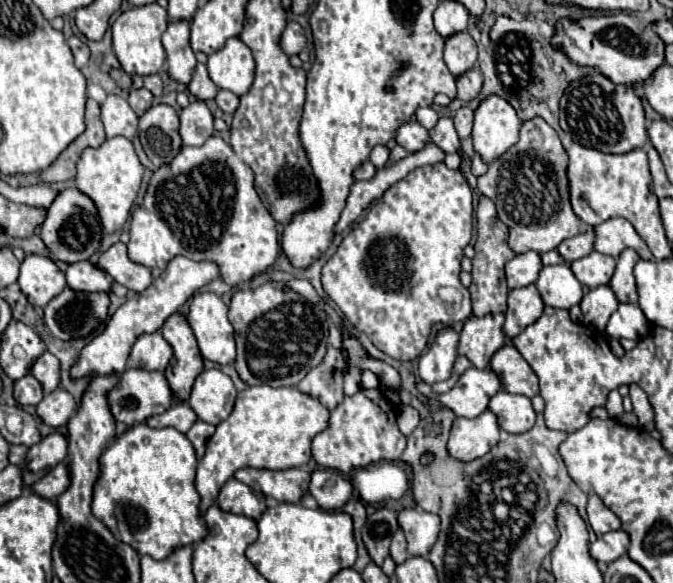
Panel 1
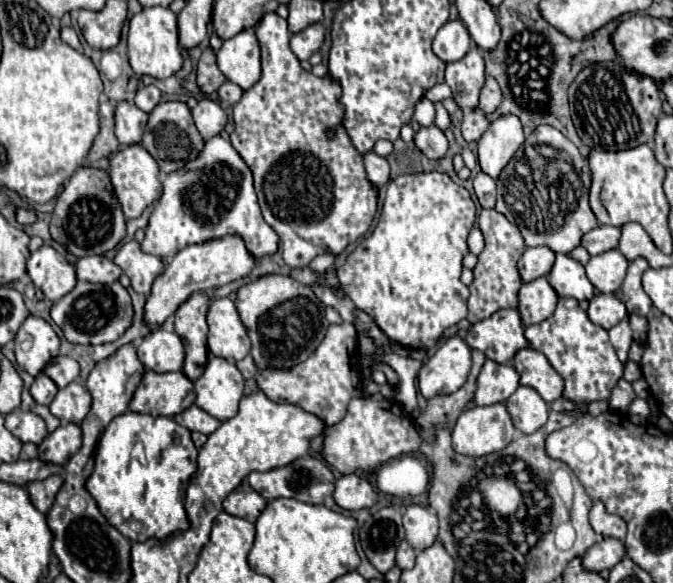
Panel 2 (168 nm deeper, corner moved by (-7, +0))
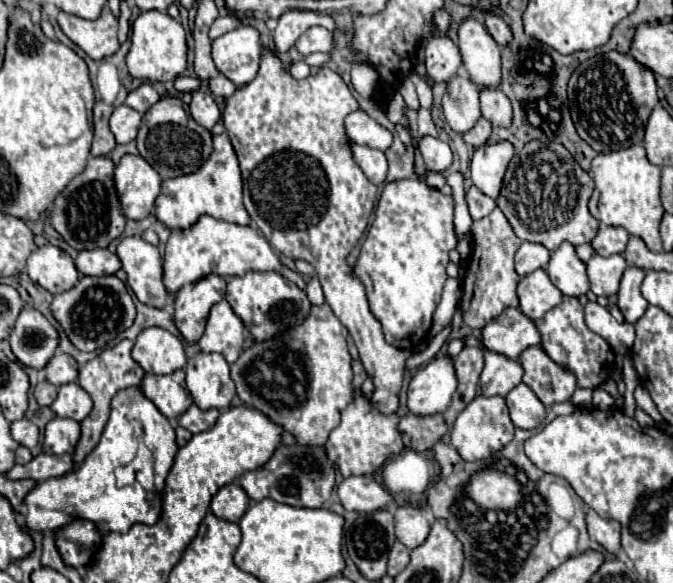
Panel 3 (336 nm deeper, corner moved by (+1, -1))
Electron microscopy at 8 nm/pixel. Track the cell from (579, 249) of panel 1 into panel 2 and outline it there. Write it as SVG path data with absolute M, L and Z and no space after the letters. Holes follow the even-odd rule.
M601 225L601 227L585 233L585 237L581 239L581 245L589 251L589 255L599 255L609 249L615 249L619 243L619 235L621 235L619 227Z

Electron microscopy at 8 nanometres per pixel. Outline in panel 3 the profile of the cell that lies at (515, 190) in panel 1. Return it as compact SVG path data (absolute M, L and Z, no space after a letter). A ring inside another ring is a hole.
M531 140L529 144L523 146L521 152L515 154L515 158L509 164L509 170L505 174L503 180L503 188L501 194L497 198L497 206L501 208L501 212L507 216L507 220L511 222L515 234L521 240L527 242L537 242L543 244L547 250L557 250L561 246L561 242L571 242L573 246L591 242L597 236L599 230L599 222L591 216L587 202L593 194L593 178L589 172L585 172L575 158L565 150L565 146L557 144L557 142L549 142L547 146L543 146L539 140Z

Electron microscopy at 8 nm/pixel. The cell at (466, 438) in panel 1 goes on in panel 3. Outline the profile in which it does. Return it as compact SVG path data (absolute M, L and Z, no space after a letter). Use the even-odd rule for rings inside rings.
M475 396L473 402L469 402L469 406L457 416L453 430L451 430L451 446L461 454L463 460L481 460L481 458L489 458L491 454L503 450L511 440L513 440L513 432L515 426L509 418L507 412L507 404L503 396Z

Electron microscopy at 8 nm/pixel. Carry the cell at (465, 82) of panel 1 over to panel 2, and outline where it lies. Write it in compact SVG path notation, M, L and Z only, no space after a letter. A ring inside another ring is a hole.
M487 77L479 95L479 109L483 113L493 113L499 103L501 103L501 89L493 77Z

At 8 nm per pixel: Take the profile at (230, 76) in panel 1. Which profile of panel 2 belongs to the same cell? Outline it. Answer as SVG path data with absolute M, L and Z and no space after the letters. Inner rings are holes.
M251 29L241 31L239 35L223 41L217 53L219 71L243 91L251 89L261 77L259 61L259 43Z

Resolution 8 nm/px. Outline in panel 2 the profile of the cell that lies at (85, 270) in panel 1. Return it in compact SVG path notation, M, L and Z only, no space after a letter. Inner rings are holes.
M89 255L83 257L75 263L75 271L77 271L77 279L79 281L87 281L87 283L113 283L121 277L121 269L109 261L103 255Z

